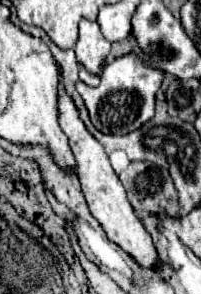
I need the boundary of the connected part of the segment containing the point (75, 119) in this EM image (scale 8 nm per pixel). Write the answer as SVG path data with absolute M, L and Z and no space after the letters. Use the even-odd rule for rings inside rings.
M59 82L59 124L63 128L63 132L69 138L69 146L71 152L75 156L75 174L79 176L81 182L81 190L85 194L87 206L91 210L91 214L97 218L97 222L103 226L105 234L109 236L109 240L113 240L115 244L119 244L127 254L131 254L141 266L153 266L157 262L157 254L155 254L155 246L151 242L151 236L147 234L147 230L143 228L141 220L135 216L127 196L125 196L125 188L119 180L119 176L115 174L115 170L111 168L109 156L103 150L103 146L95 140L95 136L85 128L79 110L75 108L73 98L65 92L63 82Z

